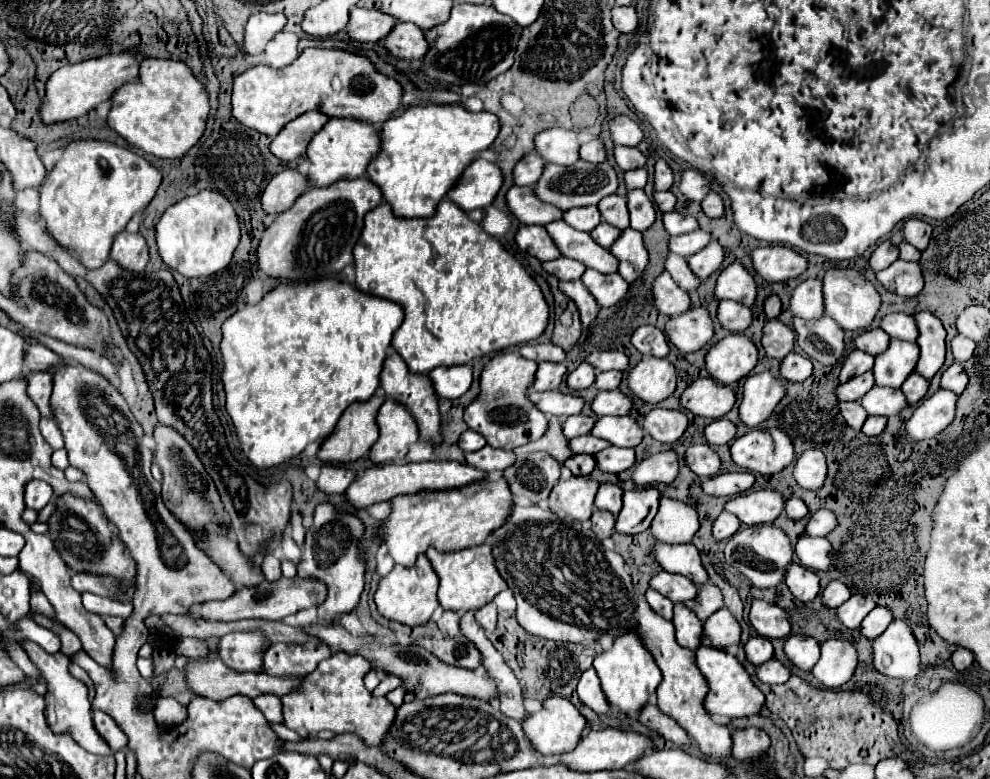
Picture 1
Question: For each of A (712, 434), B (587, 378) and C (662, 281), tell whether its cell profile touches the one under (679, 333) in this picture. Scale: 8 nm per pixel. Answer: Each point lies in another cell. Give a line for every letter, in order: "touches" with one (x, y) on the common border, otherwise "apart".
A: apart
B: apart
C: touches (680, 313)

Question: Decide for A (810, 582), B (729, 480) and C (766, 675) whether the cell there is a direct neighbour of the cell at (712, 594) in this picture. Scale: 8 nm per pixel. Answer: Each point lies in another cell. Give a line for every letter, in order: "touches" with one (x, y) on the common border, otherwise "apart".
A: apart
B: apart
C: apart

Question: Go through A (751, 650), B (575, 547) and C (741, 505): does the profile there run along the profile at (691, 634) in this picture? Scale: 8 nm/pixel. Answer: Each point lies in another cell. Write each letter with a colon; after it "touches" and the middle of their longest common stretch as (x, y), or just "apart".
A: apart
B: touches (677, 640)
C: apart

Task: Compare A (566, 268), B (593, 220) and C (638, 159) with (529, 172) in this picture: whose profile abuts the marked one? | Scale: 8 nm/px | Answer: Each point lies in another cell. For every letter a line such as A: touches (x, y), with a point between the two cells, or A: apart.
A: apart
B: apart
C: apart

